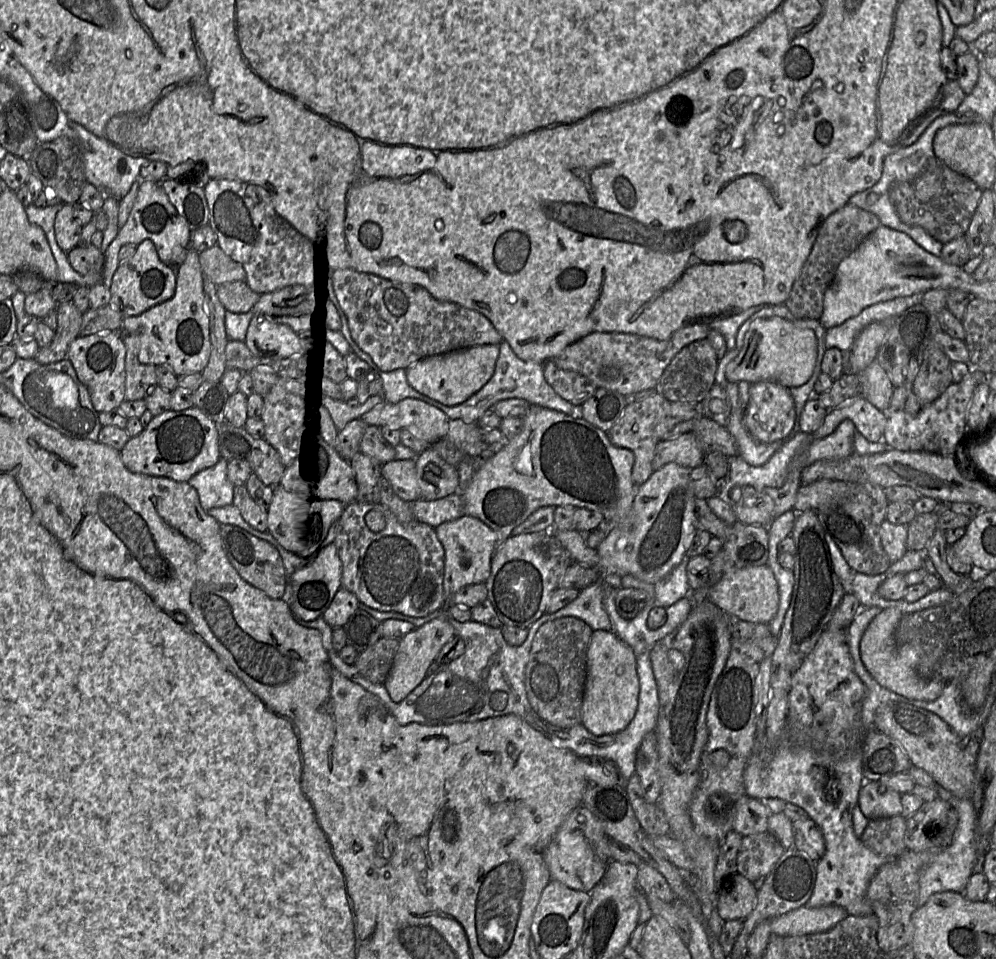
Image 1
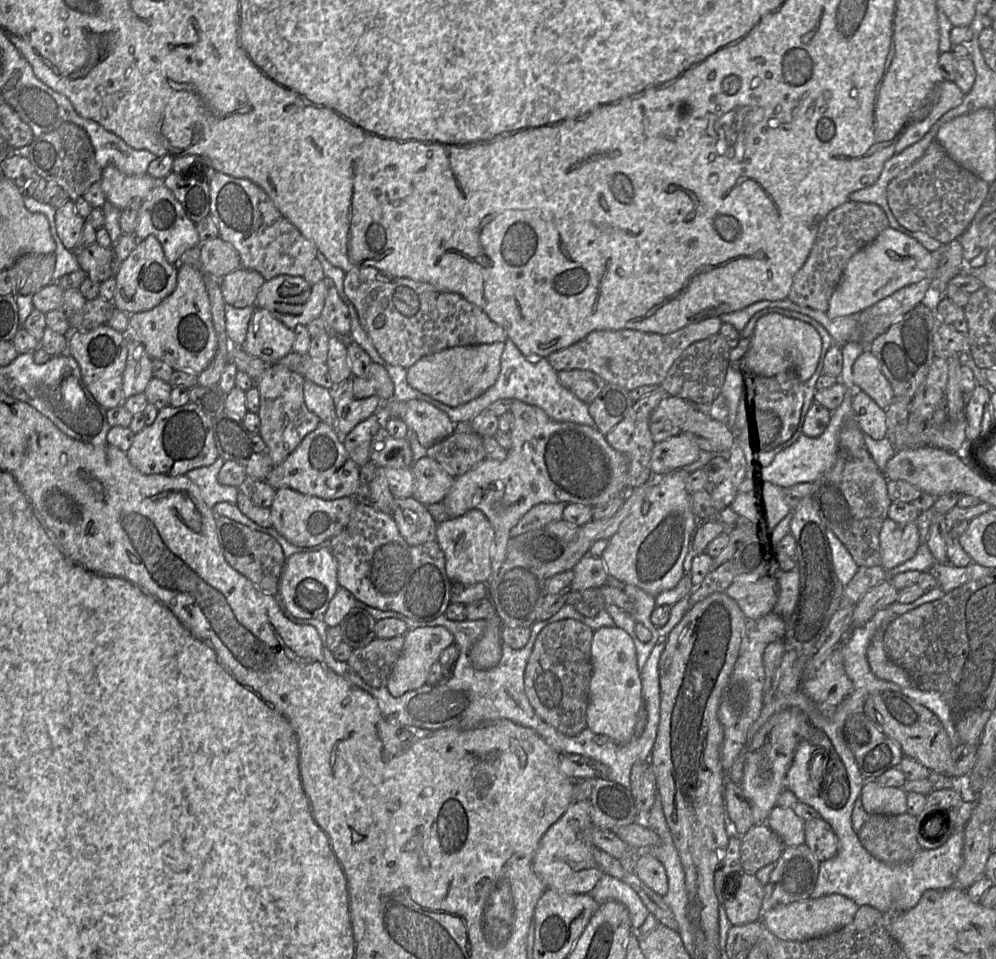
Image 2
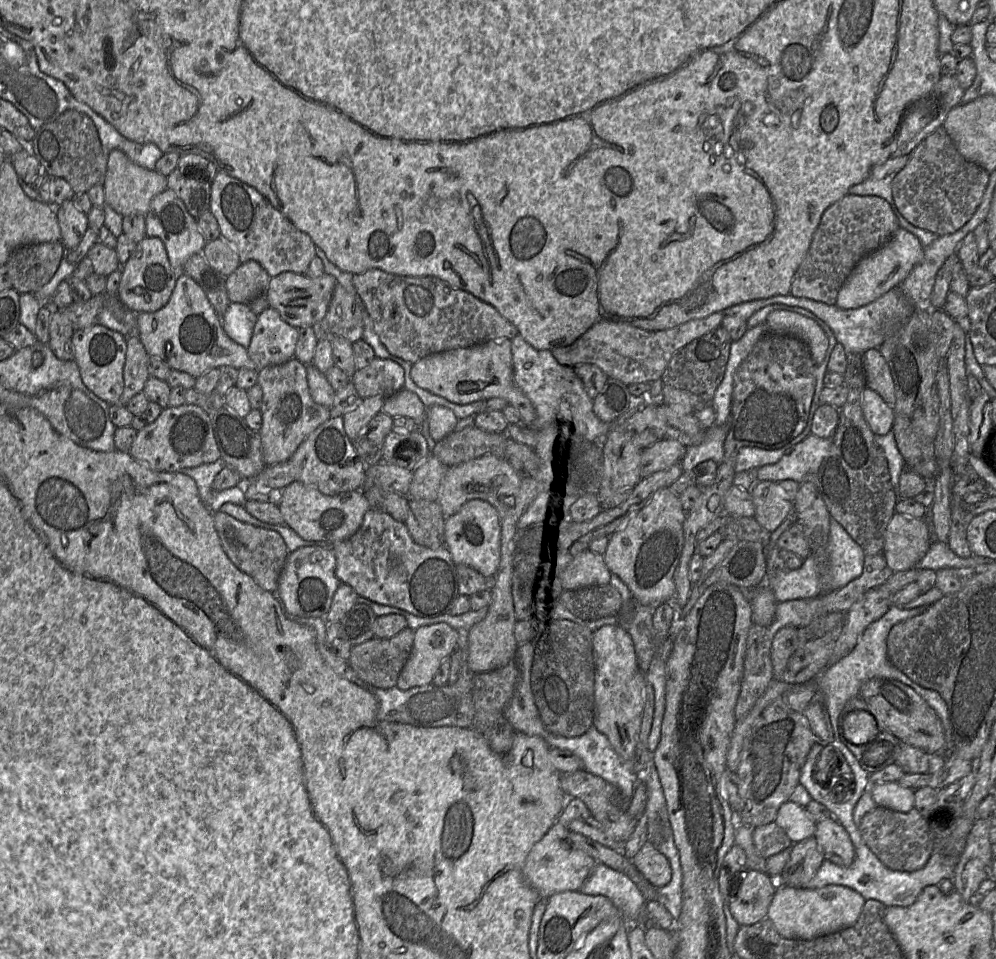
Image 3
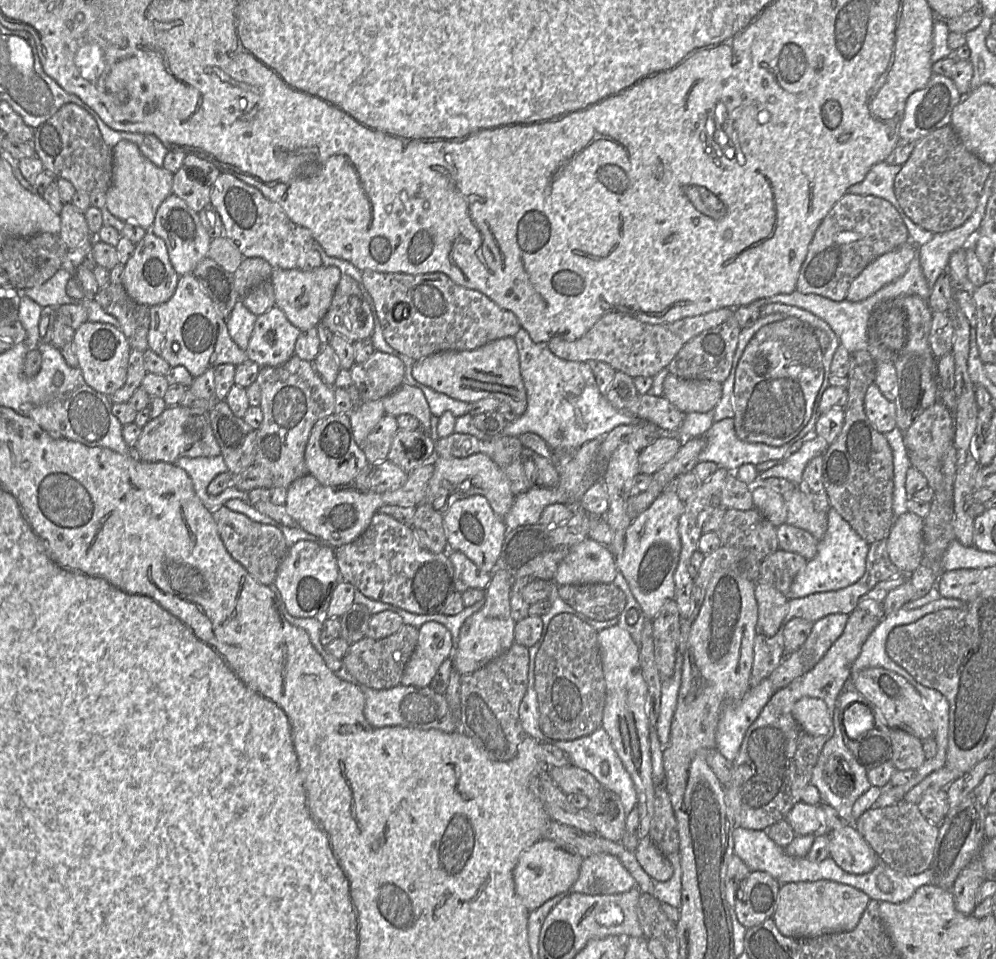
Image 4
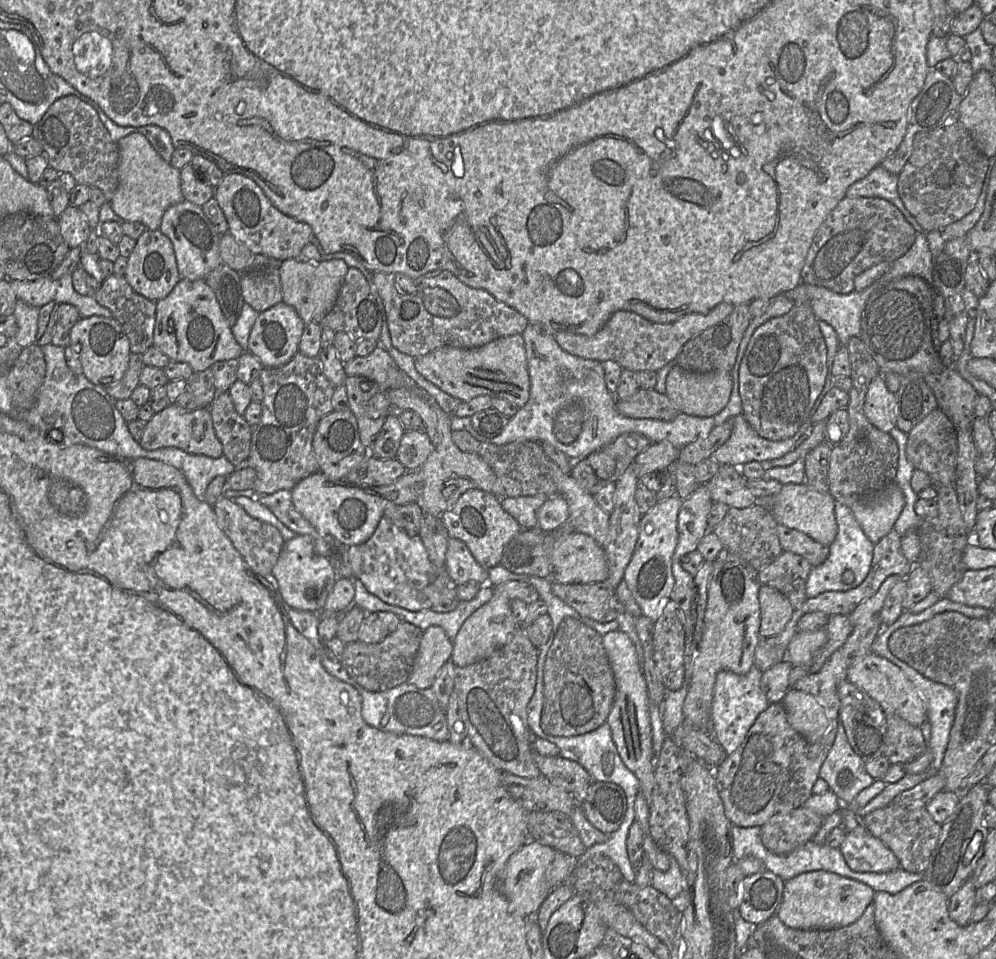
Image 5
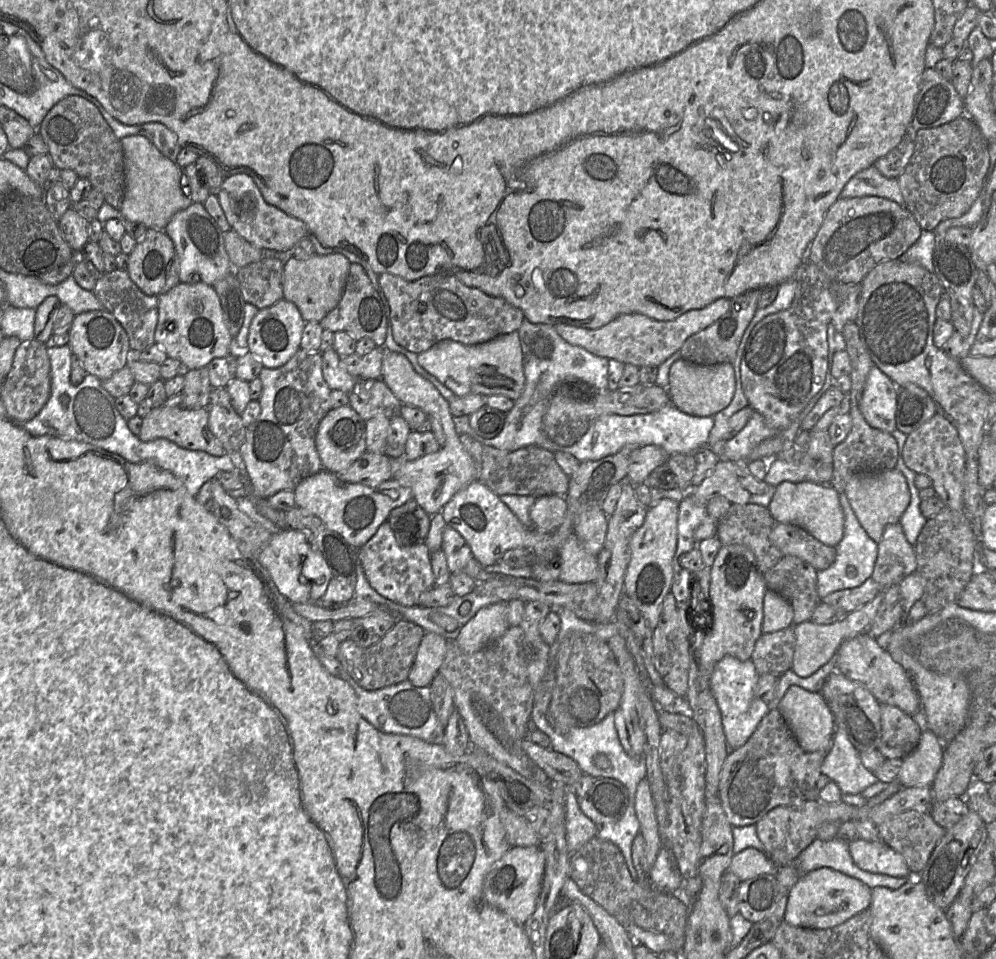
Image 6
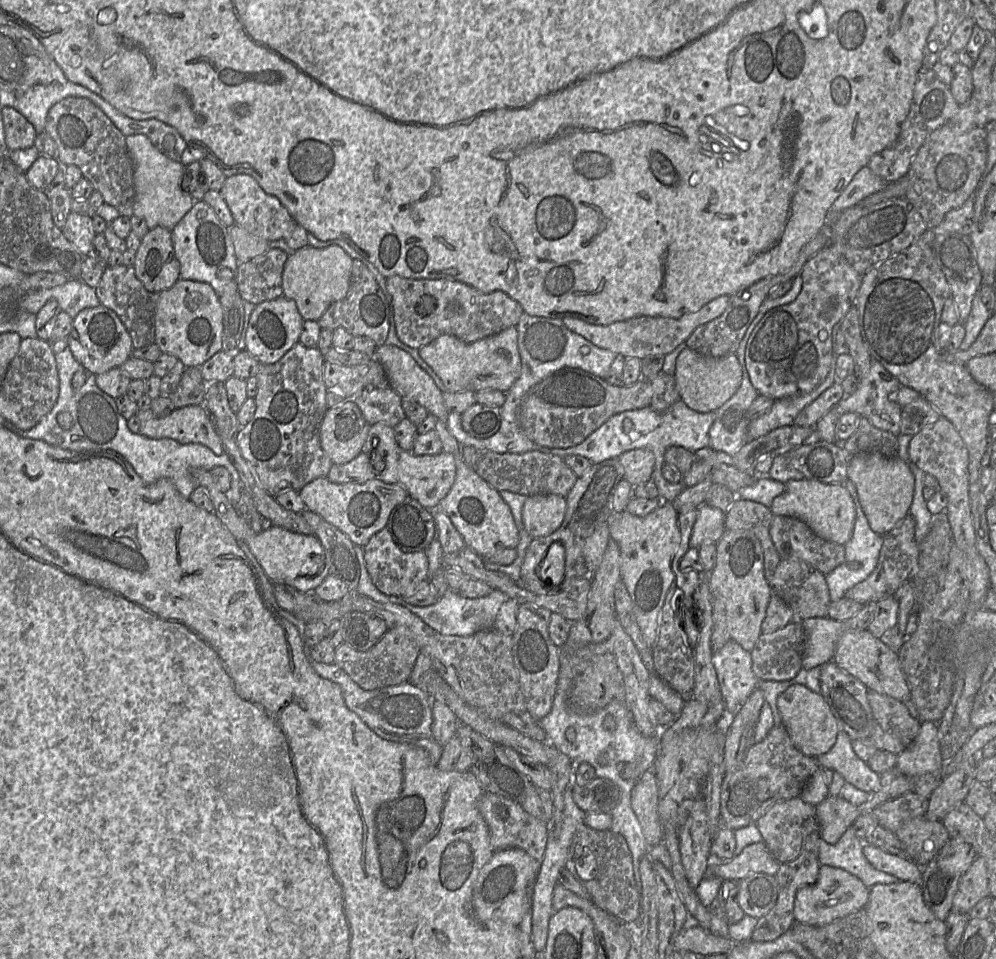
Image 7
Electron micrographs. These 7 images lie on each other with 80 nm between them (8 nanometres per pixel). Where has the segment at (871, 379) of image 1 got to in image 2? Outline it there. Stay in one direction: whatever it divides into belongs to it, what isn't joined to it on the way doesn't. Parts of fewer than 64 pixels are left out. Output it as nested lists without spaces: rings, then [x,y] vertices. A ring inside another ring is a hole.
[[[868,348],[854,363],[853,383],[884,410],[894,401],[892,386],[883,374],[879,361]]]

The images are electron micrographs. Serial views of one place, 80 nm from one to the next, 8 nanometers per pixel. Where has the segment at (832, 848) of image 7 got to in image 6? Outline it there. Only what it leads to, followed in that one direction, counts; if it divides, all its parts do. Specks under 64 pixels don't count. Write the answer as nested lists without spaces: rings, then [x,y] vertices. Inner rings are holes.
[[[816,837],[793,863],[804,874],[821,867],[831,868],[861,880],[871,889],[877,886],[898,889],[910,880],[914,880],[915,876],[919,876],[913,874],[908,877],[893,877],[865,871],[853,861],[849,851],[849,841],[837,837],[828,841]]]

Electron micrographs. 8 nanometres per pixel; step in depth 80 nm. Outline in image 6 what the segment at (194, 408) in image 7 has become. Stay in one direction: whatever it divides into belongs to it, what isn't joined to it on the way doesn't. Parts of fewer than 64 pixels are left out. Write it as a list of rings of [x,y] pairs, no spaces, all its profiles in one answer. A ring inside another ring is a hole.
[[[154,407],[142,418],[142,427],[138,437],[145,442],[165,438],[180,447],[204,451],[213,456],[222,456],[225,452],[220,440],[209,428],[209,414],[206,408]]]

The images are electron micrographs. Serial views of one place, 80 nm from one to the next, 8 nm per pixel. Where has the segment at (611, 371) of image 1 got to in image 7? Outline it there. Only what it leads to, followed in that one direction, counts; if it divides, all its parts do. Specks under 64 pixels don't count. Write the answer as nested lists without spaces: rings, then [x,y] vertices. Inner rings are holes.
[[[726,295],[719,296],[698,311],[684,314],[680,318],[638,316],[614,322],[610,325],[594,325],[579,319],[566,317],[563,319],[563,324],[569,330],[581,335],[595,346],[610,350],[625,358],[636,357],[643,359],[653,355],[666,356],[681,343],[685,343],[696,328],[719,317],[728,306],[729,297]]]

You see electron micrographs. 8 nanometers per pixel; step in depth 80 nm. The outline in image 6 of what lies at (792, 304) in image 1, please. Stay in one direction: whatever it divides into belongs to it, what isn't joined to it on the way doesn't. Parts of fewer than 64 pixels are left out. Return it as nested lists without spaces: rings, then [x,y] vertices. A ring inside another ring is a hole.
[[[883,197],[838,198],[827,211],[823,223],[810,244],[806,261],[817,266],[830,279],[844,284],[860,284],[863,278],[885,261],[897,259],[920,237],[921,227],[913,214],[896,202]]]

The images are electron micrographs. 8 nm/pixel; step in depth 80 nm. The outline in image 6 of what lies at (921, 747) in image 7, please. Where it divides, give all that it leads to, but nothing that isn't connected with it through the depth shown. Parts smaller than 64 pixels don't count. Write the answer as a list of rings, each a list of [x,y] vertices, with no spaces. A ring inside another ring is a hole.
[[[930,730],[922,732],[917,747],[902,759],[897,780],[903,788],[932,787],[943,761],[944,743]]]

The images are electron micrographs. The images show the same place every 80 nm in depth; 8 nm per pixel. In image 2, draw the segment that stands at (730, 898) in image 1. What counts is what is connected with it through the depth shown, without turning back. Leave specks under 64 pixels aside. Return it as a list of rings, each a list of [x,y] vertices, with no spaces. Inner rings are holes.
[[[735,873],[730,876],[730,881],[739,881],[738,889],[734,891],[731,900],[723,902],[729,921],[732,925],[743,925],[755,922],[761,917],[761,908],[765,896],[765,885],[763,885],[752,874]]]

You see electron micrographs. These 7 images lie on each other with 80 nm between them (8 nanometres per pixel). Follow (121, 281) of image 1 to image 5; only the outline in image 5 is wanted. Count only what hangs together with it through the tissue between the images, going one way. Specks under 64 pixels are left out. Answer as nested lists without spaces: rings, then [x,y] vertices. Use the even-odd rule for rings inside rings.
[[[146,229],[127,259],[123,276],[138,294],[153,301],[165,298],[181,279],[171,240],[159,229]]]

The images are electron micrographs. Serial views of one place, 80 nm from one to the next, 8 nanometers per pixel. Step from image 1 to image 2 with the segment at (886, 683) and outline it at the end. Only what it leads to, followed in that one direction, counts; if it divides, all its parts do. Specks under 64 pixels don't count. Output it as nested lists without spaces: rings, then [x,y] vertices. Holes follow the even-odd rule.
[[[885,628],[879,629],[868,646],[867,660],[871,671],[877,678],[893,682],[902,688],[917,688],[908,673],[892,662],[886,654],[885,630]]]

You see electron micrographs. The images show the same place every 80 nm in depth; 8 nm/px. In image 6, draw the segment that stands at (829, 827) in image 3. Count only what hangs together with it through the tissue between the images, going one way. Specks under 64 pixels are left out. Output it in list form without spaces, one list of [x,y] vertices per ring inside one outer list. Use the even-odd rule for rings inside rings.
[[[856,838],[849,841],[849,851],[855,864],[865,871],[893,877],[913,875],[903,856],[883,841]]]

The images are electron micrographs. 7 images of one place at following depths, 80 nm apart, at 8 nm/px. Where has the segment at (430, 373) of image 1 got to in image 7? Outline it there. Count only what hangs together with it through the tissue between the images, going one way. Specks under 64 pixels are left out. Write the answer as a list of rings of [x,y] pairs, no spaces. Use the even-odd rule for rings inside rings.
[[[514,326],[472,343],[444,334],[418,351],[449,392],[499,390],[506,393],[521,372],[518,331]]]

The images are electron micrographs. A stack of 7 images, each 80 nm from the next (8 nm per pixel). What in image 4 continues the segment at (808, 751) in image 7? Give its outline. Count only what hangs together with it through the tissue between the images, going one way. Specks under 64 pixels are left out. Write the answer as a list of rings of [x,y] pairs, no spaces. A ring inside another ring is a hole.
[[[801,698],[794,705],[793,716],[810,735],[822,736],[828,732],[827,706],[821,699]]]

